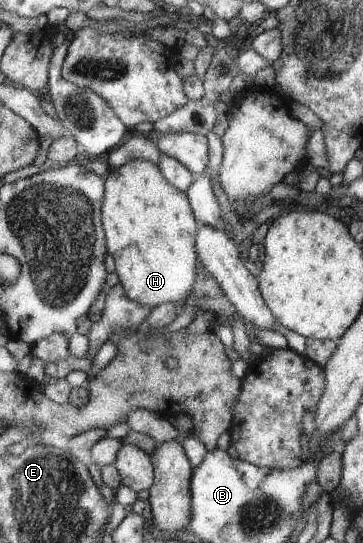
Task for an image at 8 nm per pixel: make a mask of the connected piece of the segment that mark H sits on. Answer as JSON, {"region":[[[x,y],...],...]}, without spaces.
{"region":[[[134,160],[106,178],[106,193],[102,206],[104,233],[108,253],[115,261],[115,272],[129,299],[151,308],[166,302],[187,303],[188,294],[196,285],[199,255],[196,249],[197,219],[188,196],[176,189],[151,160]]]}

